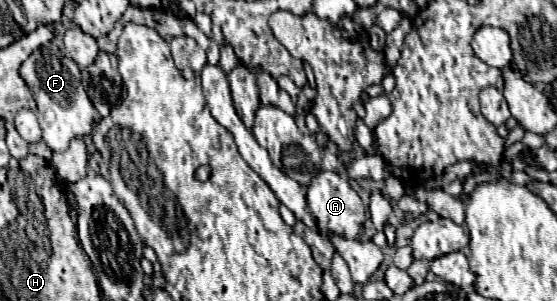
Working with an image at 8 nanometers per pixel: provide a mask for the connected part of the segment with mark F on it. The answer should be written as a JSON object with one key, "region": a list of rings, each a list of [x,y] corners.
{"region":[[[42,46],[30,54],[30,58],[22,64],[20,76],[32,90],[32,96],[38,104],[38,122],[42,128],[42,140],[54,150],[64,152],[68,142],[74,136],[86,136],[92,132],[94,124],[94,106],[82,88],[80,70],[74,60],[64,56],[58,48]]]}

